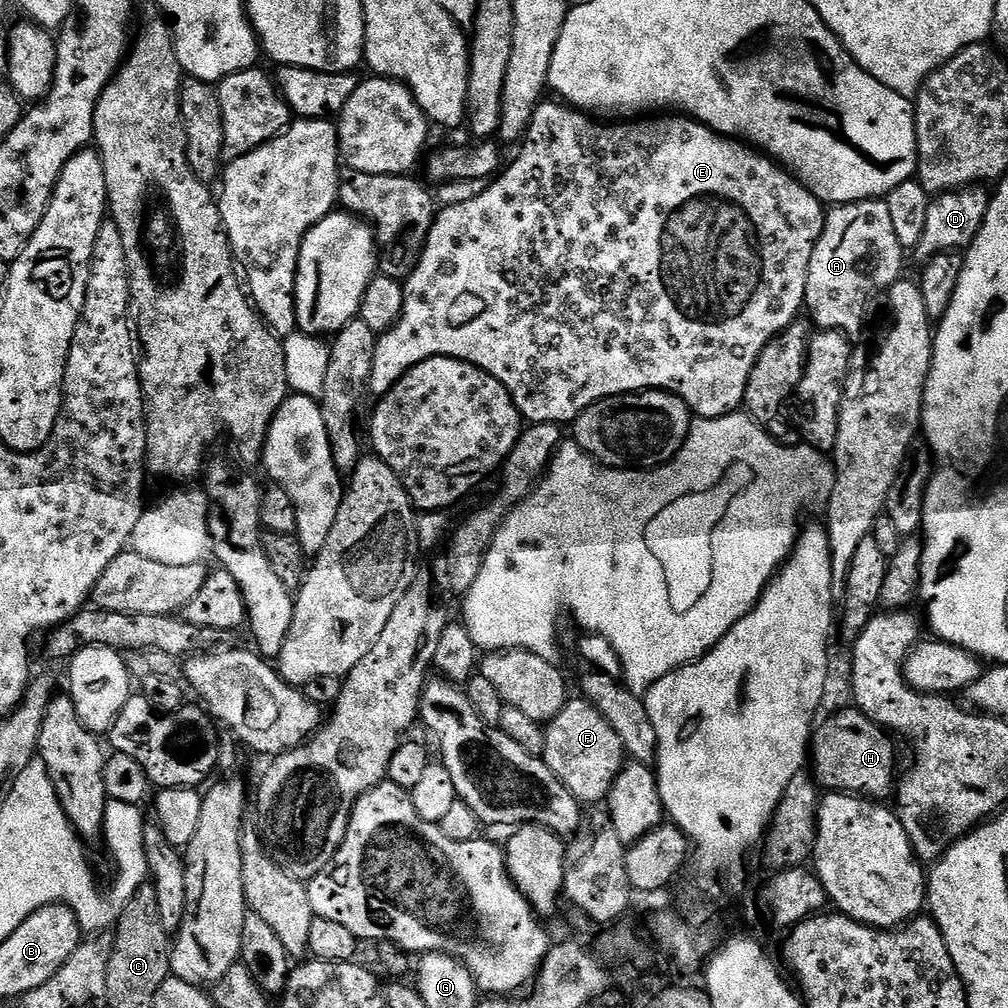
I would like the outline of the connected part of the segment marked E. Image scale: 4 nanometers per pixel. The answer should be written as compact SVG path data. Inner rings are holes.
M542 102L536 107L536 112L532 115L532 121L527 133L519 145L521 148L520 153L516 156L516 161L510 166L508 164L488 184L493 183L485 192L480 192L477 196L462 201L461 204L452 204L449 208L441 207L437 211L436 221L430 226L430 234L424 244L424 253L420 256L418 266L410 273L408 279L403 281L404 305L402 306L402 314L394 327L377 339L376 349L374 350L374 370L370 372L370 382L368 384L369 393L376 398L385 396L414 366L418 366L435 356L452 356L455 360L465 360L468 364L478 366L482 371L487 372L489 376L498 378L498 382L502 382L502 386L506 386L506 390L512 395L512 401L516 403L517 410L520 411L521 417L528 424L550 422L551 424L568 426L576 421L589 406L597 404L599 400L608 400L611 396L626 396L634 392L651 392L653 390L673 392L676 396L681 396L688 403L693 413L702 420L713 420L719 416L733 415L743 405L746 382L750 378L762 350L780 332L785 332L801 315L802 309L805 307L804 295L806 294L808 267L810 266L810 258L816 249L818 238L824 229L825 205L821 204L820 199L809 188L804 187L791 172L785 170L777 161L769 158L765 153L735 138L719 136L711 128L707 128L705 124L699 124L696 120L685 118L683 115L664 114L661 115L664 116L661 120L640 118L635 122L601 122L599 119L593 118L589 113L582 112L579 108L571 107L563 102L548 103Z

